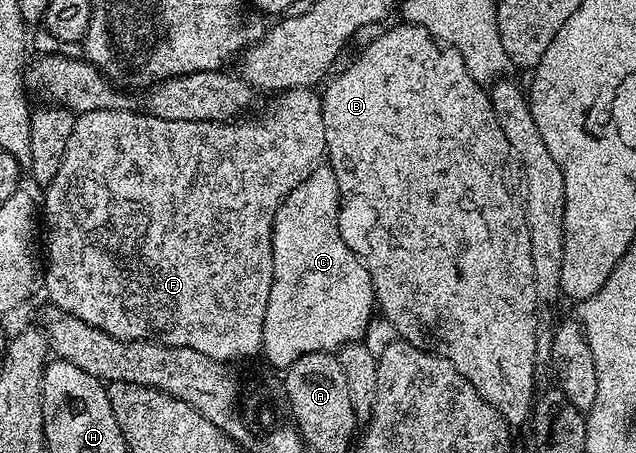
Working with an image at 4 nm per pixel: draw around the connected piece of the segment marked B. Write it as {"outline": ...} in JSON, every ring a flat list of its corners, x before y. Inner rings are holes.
{"outline":[[407,22,401,25,400,36,396,32,382,33,369,48,361,50,360,57,345,72,338,73,336,77,333,75,322,88,320,101,328,147,326,160,338,178,340,196,348,196,348,204,340,204,340,233,346,246,350,246,350,250,354,250,367,266,379,315,393,324,397,337,449,360,454,370,458,370,458,374,462,374,466,382,470,382,470,386,474,386,474,390,490,402,490,406,504,415,509,429,516,430,529,423,537,391,536,308,540,304,534,286,534,261,530,259,525,216,522,215,524,199,518,198,514,171,516,155,512,153,510,142,506,142,506,134,492,108,491,95,473,78,470,70,466,70,462,54,441,46,436,37,422,26]]}

